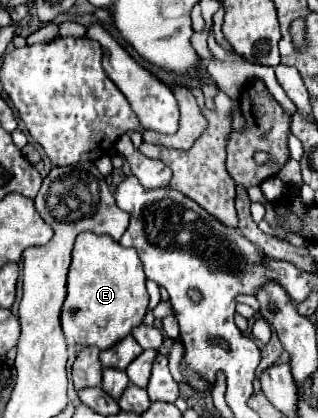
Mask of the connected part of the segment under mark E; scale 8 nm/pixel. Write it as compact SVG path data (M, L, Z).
M82 232L72 250L72 264L68 272L68 294L62 304L62 332L80 346L96 346L100 350L112 348L126 338L134 326L140 326L148 312L148 292L142 262L134 248L124 248L110 236L96 236Z

